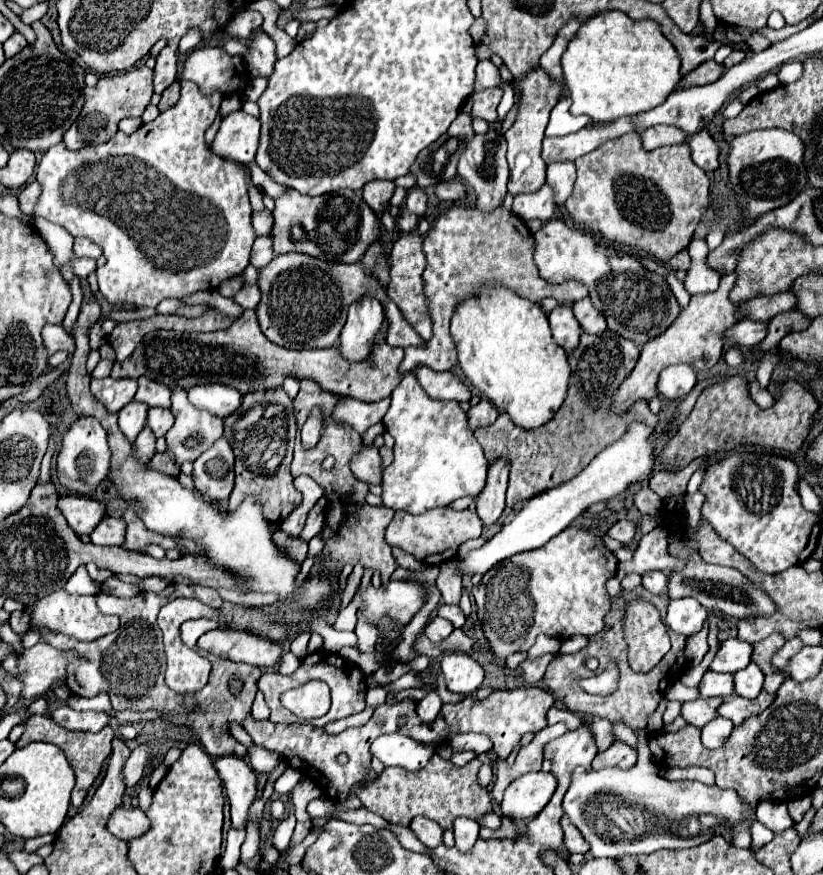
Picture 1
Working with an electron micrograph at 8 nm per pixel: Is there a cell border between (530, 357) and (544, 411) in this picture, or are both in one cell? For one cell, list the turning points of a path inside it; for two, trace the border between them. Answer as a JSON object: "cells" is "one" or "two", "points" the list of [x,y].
{"cells":"one","points":[[526,384]]}

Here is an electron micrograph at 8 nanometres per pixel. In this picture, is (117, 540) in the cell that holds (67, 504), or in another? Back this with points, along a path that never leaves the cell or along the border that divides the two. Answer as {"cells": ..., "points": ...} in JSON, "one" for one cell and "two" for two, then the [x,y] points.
{"cells":"two","points":[[89,535],[95,529],[95,526],[98,526],[99,522],[107,515]]}

